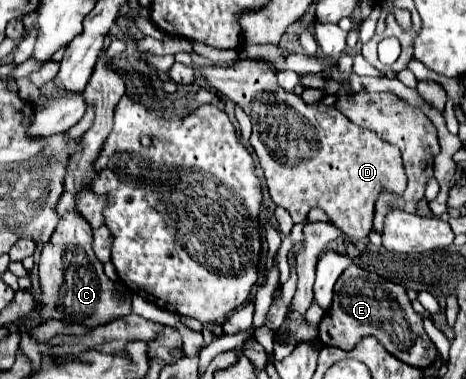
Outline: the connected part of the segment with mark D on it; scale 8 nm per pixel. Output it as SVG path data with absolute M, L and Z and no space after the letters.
M240 60L236 66L206 66L202 76L214 86L220 94L228 96L232 102L240 104L252 120L250 144L258 156L258 162L264 170L270 198L276 206L282 206L290 212L294 222L304 222L312 208L322 208L328 218L350 238L364 238L372 228L374 204L382 188L402 194L406 190L406 174L402 168L400 150L392 144L382 142L372 130L364 130L352 124L342 112L326 104L306 104L300 96L294 96L280 88L276 82L276 68L262 60Z

